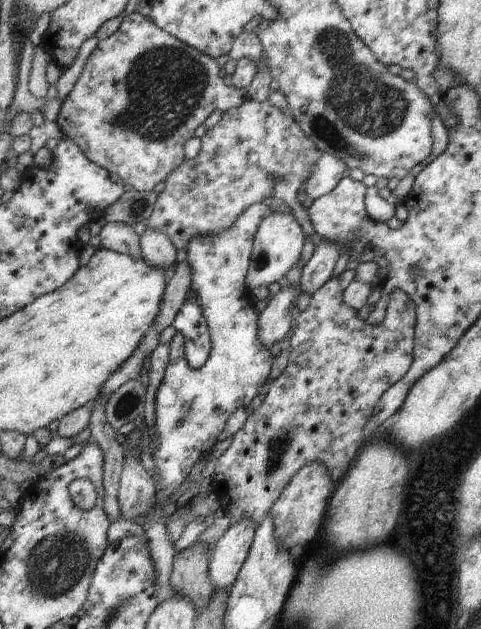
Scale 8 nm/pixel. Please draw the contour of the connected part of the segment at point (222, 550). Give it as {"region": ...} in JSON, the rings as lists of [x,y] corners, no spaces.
{"region":[[[241,519],[231,524],[211,551],[209,579],[214,589],[228,591],[247,559],[255,535],[255,523]]]}

